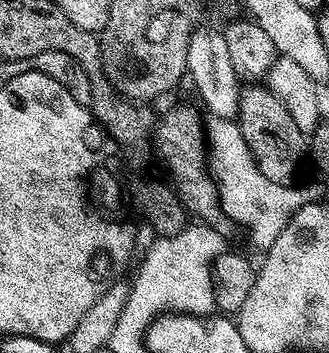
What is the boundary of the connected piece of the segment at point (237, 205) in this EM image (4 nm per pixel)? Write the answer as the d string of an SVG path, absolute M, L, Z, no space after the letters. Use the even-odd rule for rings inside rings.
M217 118L212 124L213 126L207 127L206 142L211 147L210 169L220 188L220 204L225 214L232 210L231 221L237 227L252 226L252 230L256 230L256 239L251 242L253 247L272 246L289 220L308 205L309 195L304 195L299 190L299 185L274 184L274 180L266 180L266 176L262 176L262 172L256 167L254 156L247 151L248 145L240 131L239 121ZM228 150L237 152L226 152Z

